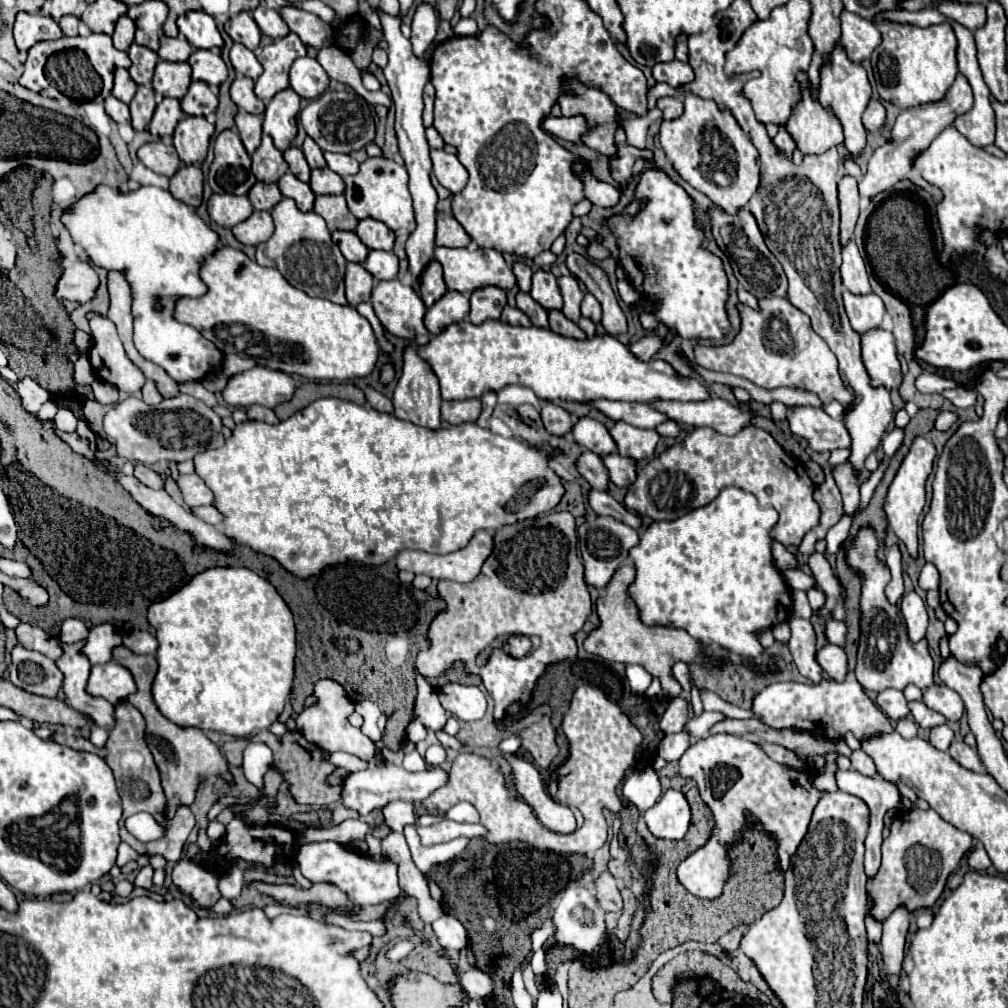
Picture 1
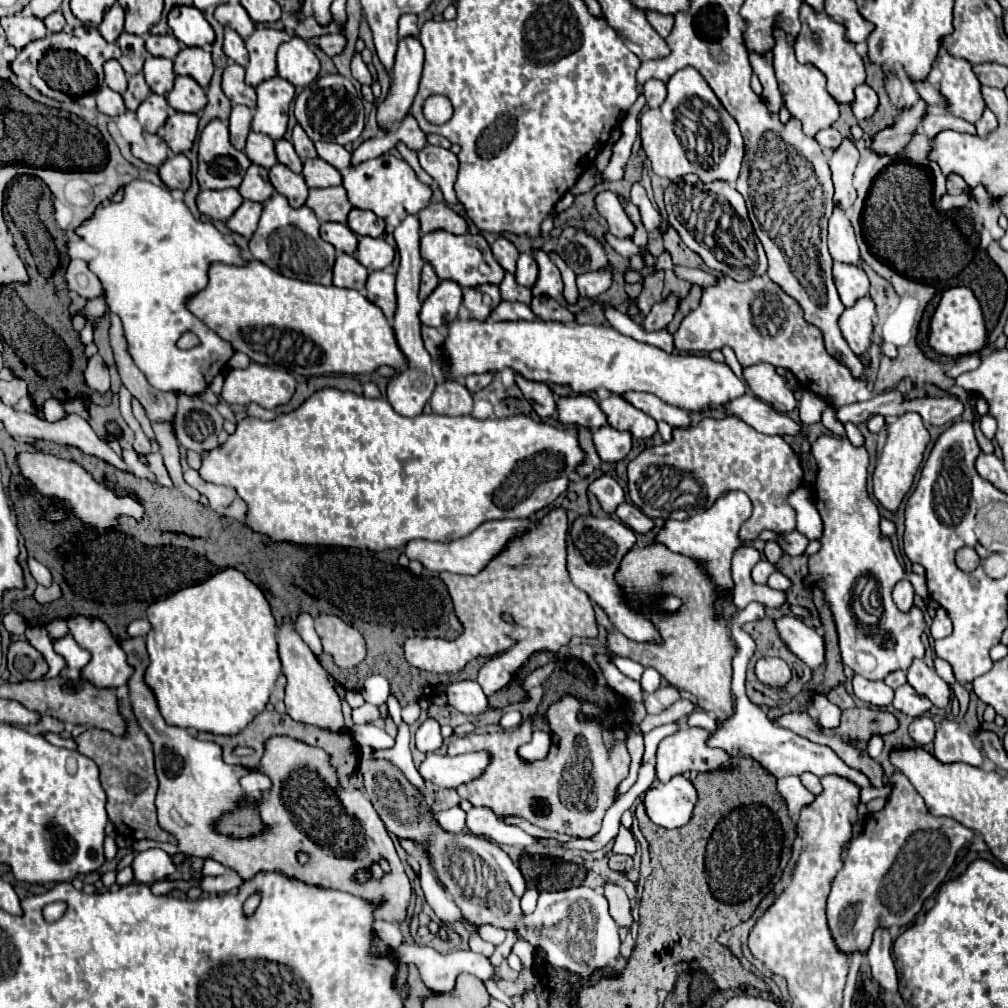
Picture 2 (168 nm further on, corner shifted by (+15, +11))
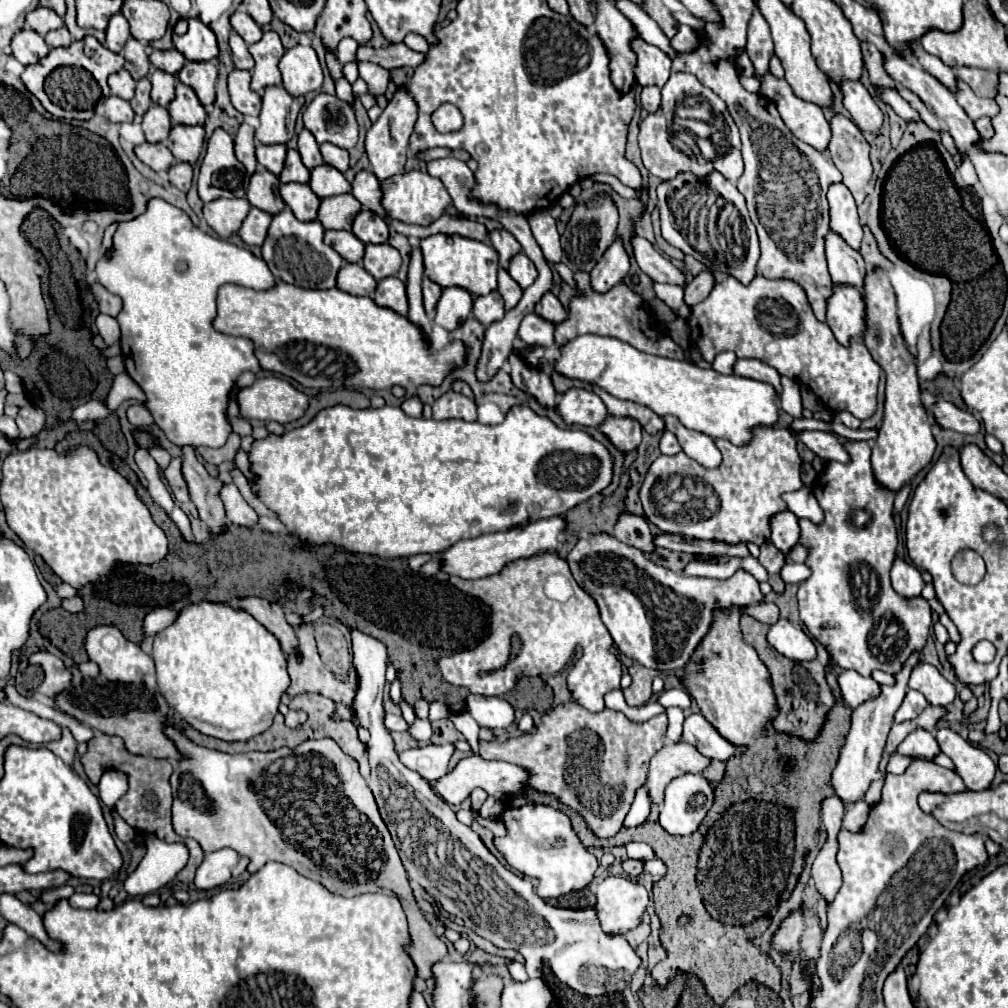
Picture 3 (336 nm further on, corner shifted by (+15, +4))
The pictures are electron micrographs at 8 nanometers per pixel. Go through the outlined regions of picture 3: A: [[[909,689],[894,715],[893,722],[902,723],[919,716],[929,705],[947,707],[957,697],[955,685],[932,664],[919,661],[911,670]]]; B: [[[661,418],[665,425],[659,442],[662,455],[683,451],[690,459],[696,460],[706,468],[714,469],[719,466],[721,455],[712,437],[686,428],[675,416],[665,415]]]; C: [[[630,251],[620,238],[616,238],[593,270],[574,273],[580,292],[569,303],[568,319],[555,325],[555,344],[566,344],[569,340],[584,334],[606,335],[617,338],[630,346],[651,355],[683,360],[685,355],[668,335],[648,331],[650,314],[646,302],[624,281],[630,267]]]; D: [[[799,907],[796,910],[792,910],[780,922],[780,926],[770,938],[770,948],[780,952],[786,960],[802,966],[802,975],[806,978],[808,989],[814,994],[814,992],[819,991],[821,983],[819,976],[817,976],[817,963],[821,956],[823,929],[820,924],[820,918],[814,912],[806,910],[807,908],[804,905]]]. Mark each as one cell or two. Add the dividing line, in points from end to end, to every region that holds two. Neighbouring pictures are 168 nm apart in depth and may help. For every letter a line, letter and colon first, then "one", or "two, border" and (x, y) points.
A: two, border (909, 689), (919, 691), (925, 697), (928, 705)
B: two, border (664, 429), (667, 429), (677, 439), (682, 450)
C: two, border (589, 273), (589, 286), (598, 293), (602, 293), (616, 283), (623, 281)
D: one

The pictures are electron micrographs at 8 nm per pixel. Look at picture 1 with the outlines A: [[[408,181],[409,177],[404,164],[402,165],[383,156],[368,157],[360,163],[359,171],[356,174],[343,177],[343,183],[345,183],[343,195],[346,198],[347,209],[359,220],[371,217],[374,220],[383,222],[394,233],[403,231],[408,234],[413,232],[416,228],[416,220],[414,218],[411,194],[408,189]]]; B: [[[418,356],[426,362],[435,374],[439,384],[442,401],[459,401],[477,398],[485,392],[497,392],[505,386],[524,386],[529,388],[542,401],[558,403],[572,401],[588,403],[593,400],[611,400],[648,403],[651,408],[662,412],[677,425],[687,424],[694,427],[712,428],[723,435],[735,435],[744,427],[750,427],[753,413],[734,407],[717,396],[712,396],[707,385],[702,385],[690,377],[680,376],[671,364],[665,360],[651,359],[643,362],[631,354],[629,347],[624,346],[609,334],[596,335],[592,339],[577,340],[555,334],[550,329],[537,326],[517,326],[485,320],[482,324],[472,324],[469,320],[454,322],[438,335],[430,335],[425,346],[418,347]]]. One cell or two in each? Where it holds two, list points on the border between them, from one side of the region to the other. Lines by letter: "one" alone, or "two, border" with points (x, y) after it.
A: one
B: two, border (712, 396), (697, 401), (655, 399), (648, 403)

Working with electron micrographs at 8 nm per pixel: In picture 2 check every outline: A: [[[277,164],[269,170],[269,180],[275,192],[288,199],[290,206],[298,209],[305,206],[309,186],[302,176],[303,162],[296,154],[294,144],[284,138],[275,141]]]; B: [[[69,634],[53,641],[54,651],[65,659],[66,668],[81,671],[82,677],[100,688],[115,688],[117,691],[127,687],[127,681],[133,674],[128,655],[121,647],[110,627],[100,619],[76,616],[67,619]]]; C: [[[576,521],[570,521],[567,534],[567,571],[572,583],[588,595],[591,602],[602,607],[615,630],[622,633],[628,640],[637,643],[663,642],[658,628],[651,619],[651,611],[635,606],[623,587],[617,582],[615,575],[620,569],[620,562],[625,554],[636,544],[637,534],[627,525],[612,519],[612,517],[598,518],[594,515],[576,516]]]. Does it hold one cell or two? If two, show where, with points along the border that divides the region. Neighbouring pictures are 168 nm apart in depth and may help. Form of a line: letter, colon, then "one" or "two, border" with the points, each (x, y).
A: two, border (277, 162), (283, 163), (294, 172), (301, 174)
B: two, border (68, 634), (91, 655), (89, 661), (81, 670)
C: one

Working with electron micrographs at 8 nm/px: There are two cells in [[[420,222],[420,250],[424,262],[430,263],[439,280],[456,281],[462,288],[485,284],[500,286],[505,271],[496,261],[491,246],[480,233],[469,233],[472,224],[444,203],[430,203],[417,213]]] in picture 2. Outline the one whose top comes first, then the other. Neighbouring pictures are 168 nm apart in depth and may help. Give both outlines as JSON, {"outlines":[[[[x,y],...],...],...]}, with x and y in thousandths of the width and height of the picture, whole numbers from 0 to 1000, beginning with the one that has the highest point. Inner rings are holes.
{"outlines":[[[[428,200],[422,207],[418,207],[414,214],[418,232],[438,227],[438,229],[444,229],[450,233],[461,233],[469,226],[461,214],[454,213],[439,200]]],[[[428,229],[418,232],[417,248],[421,260],[427,261],[436,278],[452,279],[458,286],[473,285],[481,282],[496,284],[501,269],[492,259],[487,244],[476,231],[450,233],[444,229]]]]}

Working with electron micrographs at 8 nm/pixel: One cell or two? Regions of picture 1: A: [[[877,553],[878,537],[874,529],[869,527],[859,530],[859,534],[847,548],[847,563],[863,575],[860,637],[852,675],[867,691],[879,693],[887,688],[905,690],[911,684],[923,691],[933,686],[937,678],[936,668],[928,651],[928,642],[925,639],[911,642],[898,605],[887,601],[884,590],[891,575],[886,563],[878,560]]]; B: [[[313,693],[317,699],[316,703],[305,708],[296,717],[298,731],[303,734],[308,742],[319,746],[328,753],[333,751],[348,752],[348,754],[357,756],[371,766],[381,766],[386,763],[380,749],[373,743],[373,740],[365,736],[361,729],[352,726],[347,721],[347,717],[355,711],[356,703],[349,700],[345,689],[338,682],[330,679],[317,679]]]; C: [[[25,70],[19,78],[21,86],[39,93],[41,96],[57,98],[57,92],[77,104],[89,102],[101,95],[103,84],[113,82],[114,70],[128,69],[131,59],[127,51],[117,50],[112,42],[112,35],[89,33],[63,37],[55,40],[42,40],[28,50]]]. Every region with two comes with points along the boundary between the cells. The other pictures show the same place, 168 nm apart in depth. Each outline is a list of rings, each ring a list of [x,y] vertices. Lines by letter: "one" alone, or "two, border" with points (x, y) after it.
A: one
B: one
C: one

